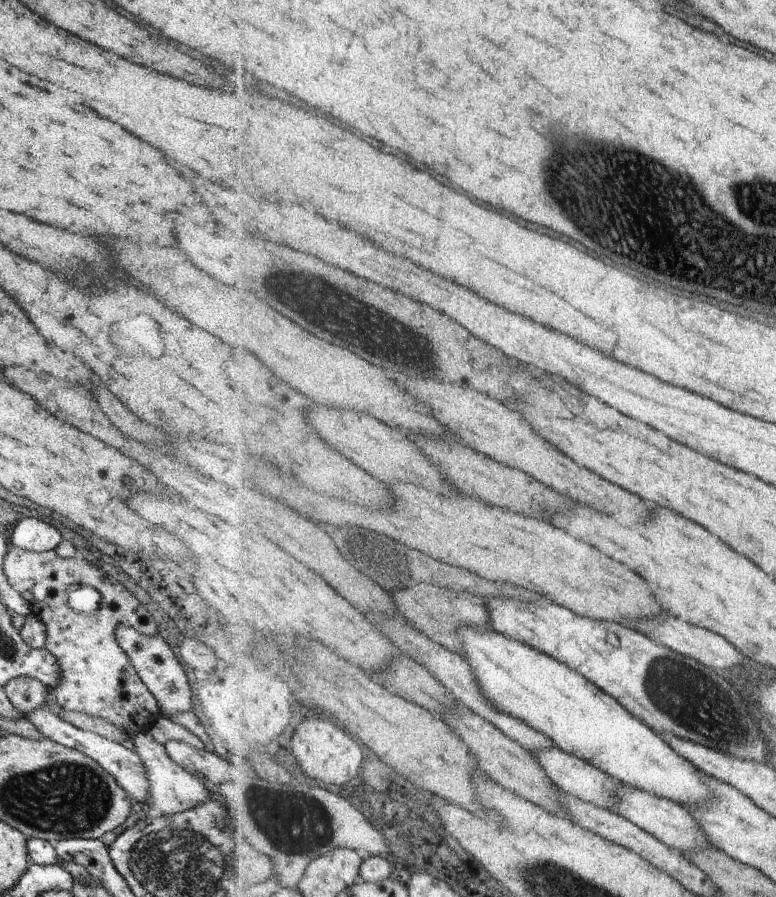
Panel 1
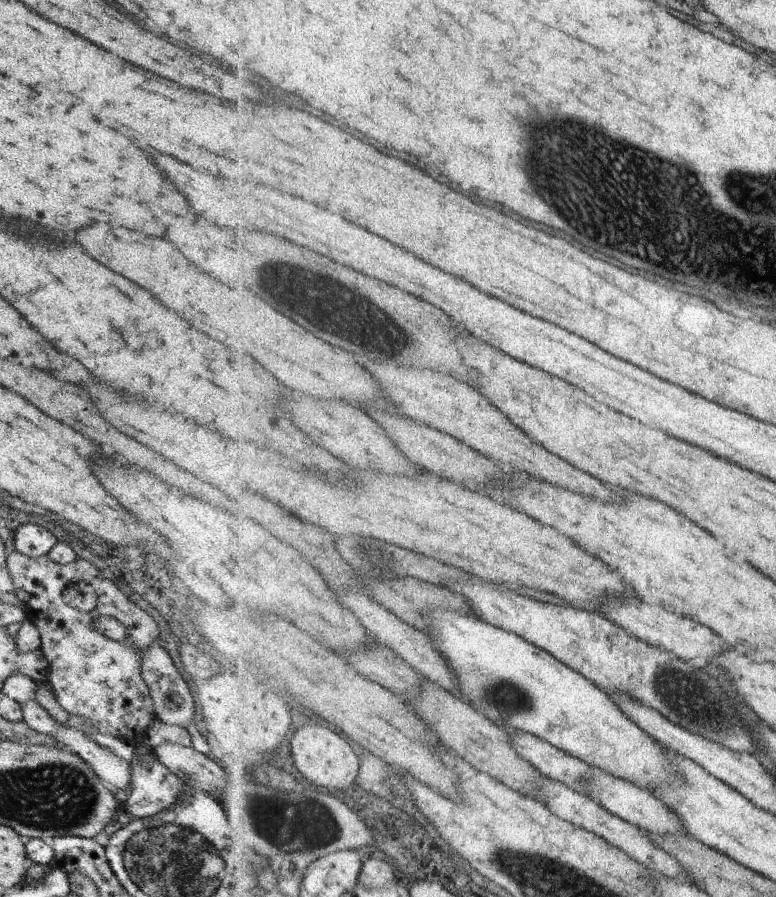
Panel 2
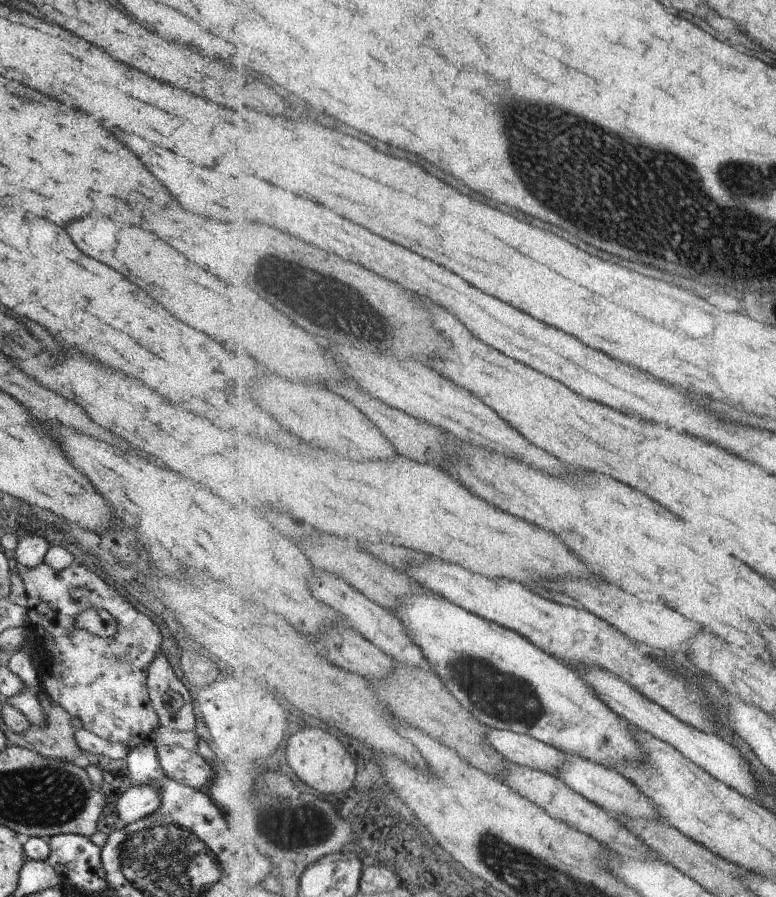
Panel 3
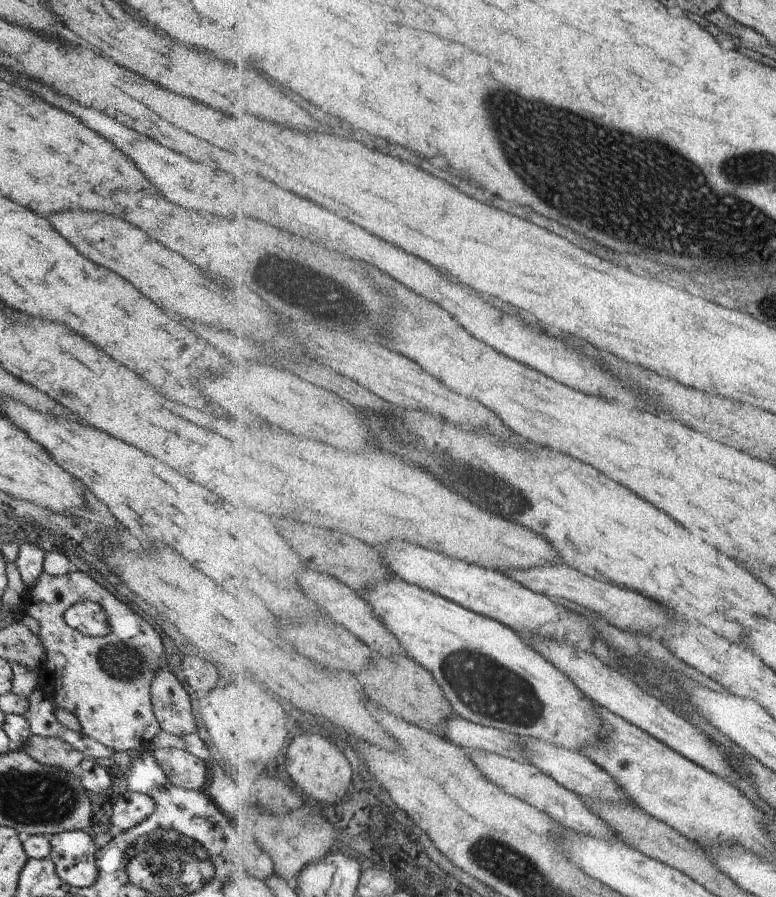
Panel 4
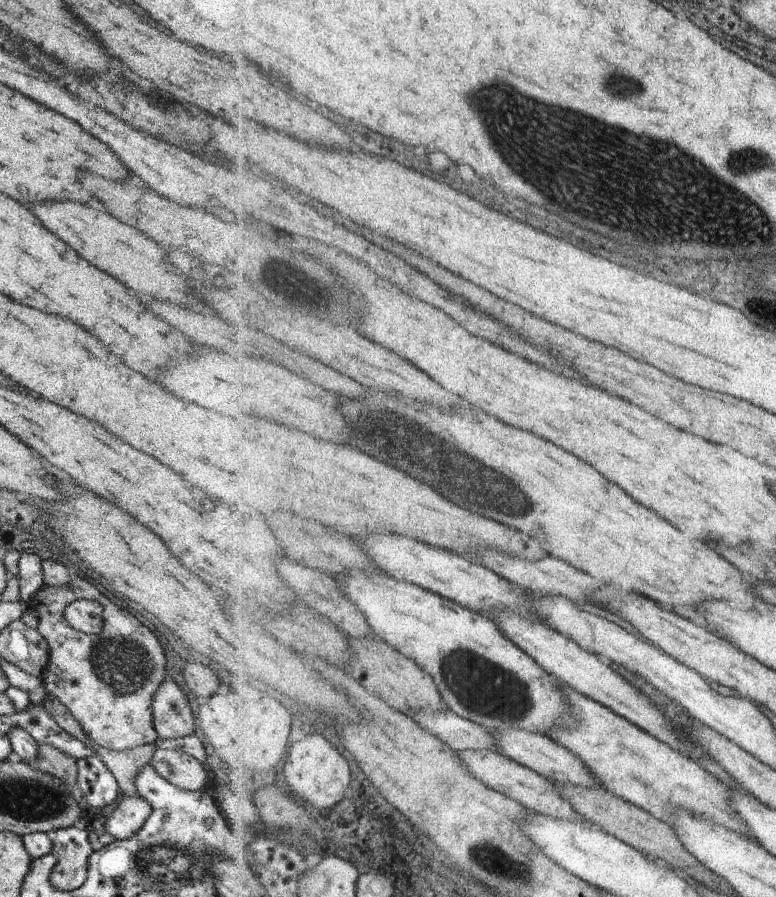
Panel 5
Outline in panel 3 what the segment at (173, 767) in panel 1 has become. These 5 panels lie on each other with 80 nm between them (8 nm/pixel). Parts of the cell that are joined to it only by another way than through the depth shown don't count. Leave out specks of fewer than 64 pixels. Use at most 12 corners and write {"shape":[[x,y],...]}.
{"shape":[[131,785],[115,810],[121,825],[159,808],[158,788]]}

